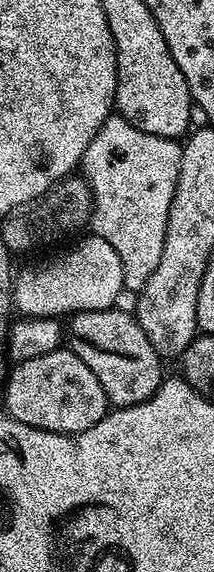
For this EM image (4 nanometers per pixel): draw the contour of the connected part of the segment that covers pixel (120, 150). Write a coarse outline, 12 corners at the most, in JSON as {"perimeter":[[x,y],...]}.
{"perimeter":[[111,115],[84,151],[89,228],[140,291],[164,255],[182,145]]}

